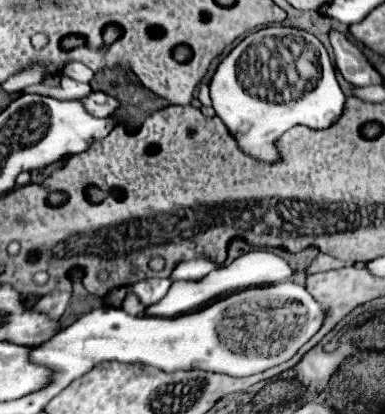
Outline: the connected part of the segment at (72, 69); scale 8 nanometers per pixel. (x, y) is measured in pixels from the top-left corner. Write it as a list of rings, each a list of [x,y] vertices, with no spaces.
[[[71,62],[71,64],[67,64],[63,70],[59,70],[55,74],[65,74],[65,76],[77,80],[77,82],[89,82],[93,78],[93,72],[87,66],[79,64],[79,62]]]

